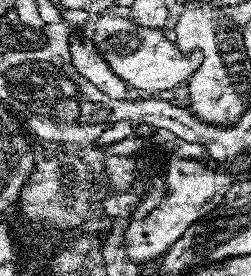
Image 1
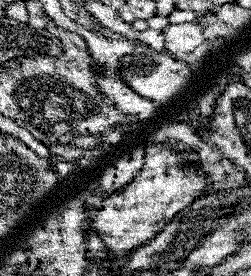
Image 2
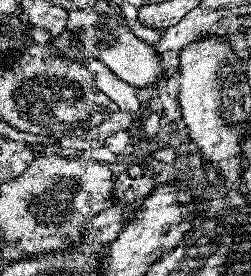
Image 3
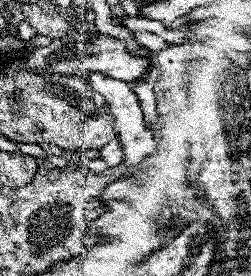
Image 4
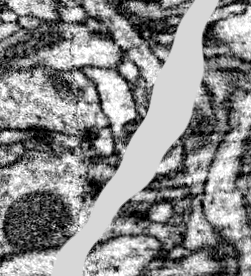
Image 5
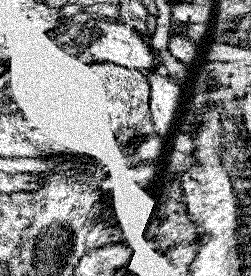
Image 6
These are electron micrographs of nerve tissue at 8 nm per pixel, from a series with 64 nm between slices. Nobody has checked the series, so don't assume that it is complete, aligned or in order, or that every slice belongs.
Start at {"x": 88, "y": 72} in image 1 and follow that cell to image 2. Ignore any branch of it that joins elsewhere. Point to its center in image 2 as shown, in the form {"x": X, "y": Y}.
{"x": 132, "y": 104}

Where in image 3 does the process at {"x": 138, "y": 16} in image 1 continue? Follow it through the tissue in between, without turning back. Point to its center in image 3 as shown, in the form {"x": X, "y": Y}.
{"x": 160, "y": 15}

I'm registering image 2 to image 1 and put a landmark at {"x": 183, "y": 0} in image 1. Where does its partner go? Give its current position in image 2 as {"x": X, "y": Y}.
{"x": 205, "y": 21}

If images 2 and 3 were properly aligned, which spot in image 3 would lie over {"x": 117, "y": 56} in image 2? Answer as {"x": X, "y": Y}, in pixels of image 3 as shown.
{"x": 92, "y": 25}

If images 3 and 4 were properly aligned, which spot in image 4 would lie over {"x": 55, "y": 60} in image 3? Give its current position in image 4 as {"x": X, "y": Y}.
{"x": 49, "y": 64}

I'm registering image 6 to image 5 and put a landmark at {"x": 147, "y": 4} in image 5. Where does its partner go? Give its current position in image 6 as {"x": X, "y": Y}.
{"x": 196, "y": 6}

